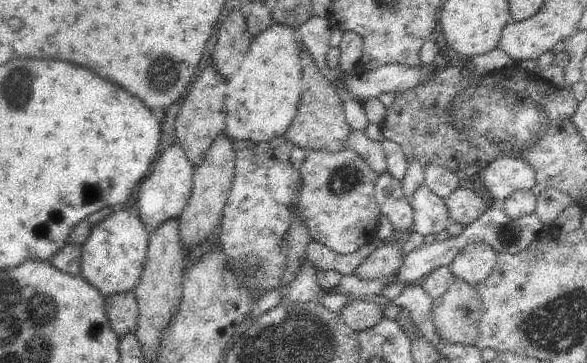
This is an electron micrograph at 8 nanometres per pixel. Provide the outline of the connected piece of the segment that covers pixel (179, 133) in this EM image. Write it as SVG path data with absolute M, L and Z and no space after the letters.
M210 64L200 72L197 80L193 80L189 86L188 95L181 102L181 108L174 123L176 143L183 149L195 170L202 164L213 141L226 128L226 86L227 81Z

